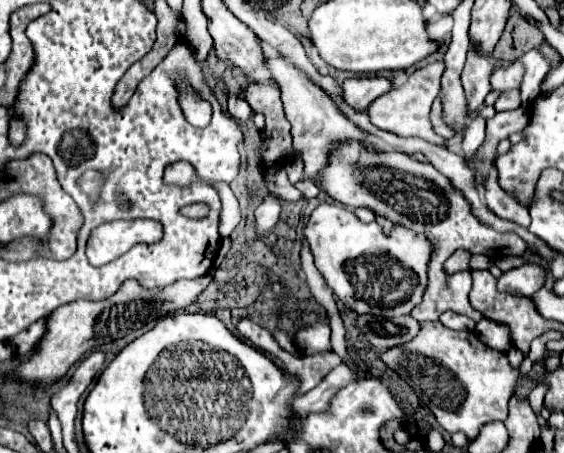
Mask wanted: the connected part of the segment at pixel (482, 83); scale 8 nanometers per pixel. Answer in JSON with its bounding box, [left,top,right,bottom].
[460,50,494,114]

